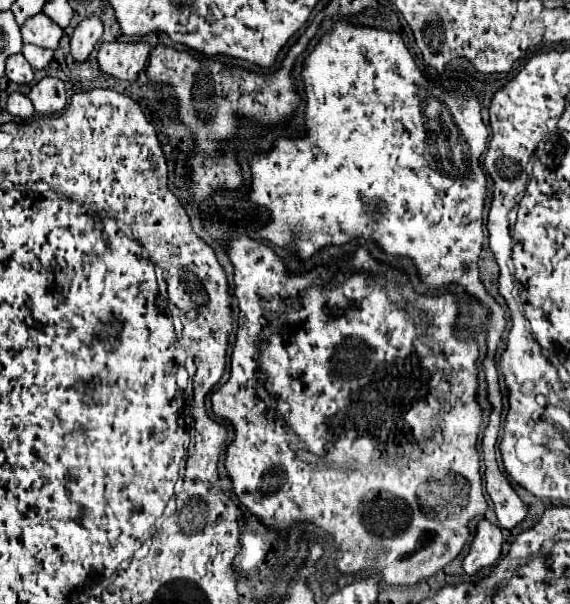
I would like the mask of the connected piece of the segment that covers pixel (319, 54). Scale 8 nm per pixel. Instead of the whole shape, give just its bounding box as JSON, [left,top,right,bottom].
[250,22,528,530]

